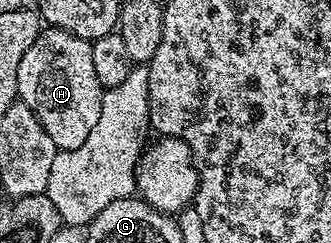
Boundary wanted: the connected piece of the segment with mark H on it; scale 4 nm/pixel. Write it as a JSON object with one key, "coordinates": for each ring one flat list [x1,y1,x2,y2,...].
{"coordinates":[[55,28,41,29,39,36,26,48,26,56,22,56,22,64,18,64,18,88,16,89,19,101,25,102,38,116,46,136,54,140,57,151,81,148,86,136,93,131,98,116,102,113,102,100,105,87,98,80,98,72,94,72,94,52,89,39,79,38,65,30]]}

